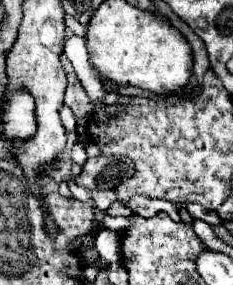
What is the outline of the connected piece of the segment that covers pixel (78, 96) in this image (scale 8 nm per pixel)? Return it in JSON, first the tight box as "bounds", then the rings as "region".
{"bounds":[62,55,90,121],"region":[[[62,55],[62,67],[64,67],[66,75],[68,75],[68,87],[66,87],[66,99],[64,99],[64,103],[74,111],[76,119],[80,121],[80,119],[84,119],[84,117],[90,115],[90,101],[88,101],[86,91],[82,89],[80,81],[78,81],[78,77],[74,73],[74,67],[72,67],[72,63],[68,61],[66,55]]]}

